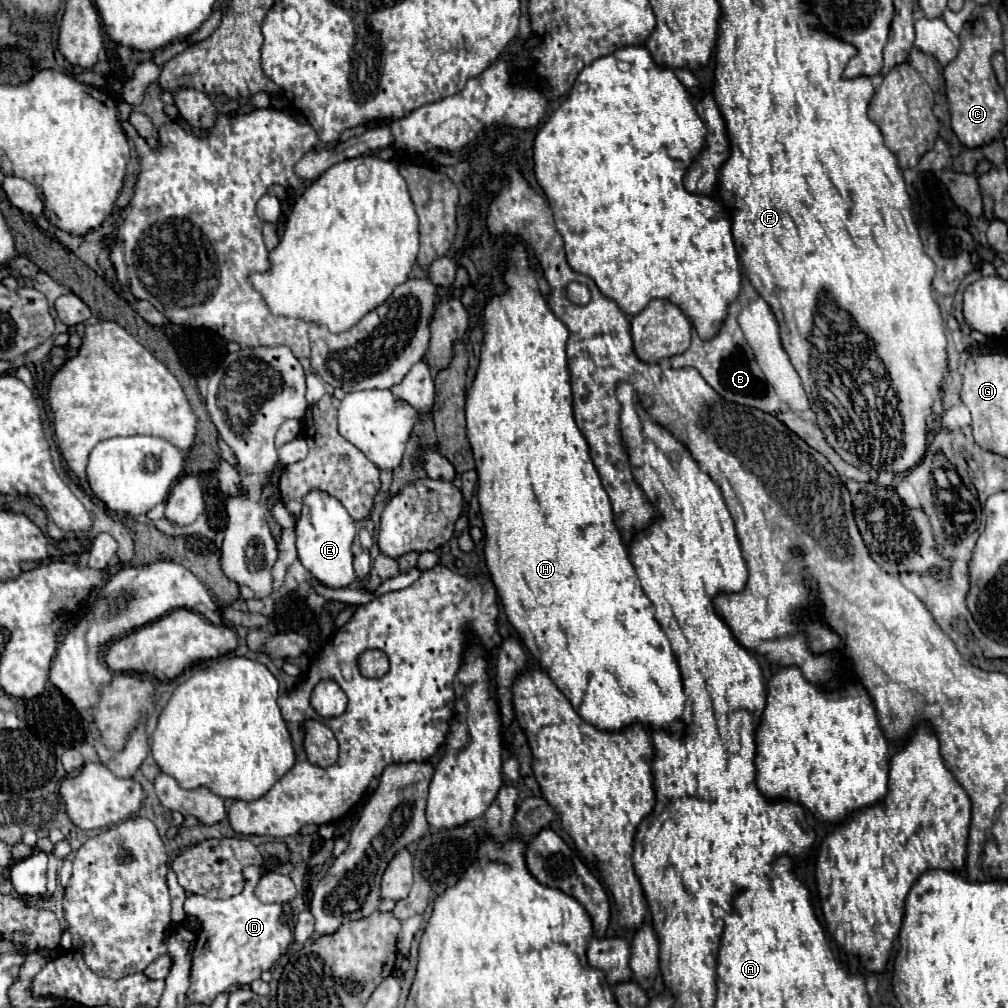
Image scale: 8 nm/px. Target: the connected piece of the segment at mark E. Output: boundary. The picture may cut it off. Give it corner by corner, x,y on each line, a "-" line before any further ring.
324,491
308,493
304,497
302,515
296,521
296,535
298,559
316,581
332,589
342,589
354,583
356,573
352,567
352,541
356,537
356,523
336,497
330,497

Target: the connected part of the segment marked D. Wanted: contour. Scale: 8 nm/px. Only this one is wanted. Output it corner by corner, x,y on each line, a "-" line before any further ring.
246,867
244,891
228,899
208,899
202,895
190,895
186,899
186,915
196,917
201,923
190,967
188,999
192,1003
210,1005
218,993
230,991
232,985
248,985
260,979
260,973
268,971
288,949
290,929
280,923
282,907
266,905
254,895
260,875
262,871
258,867

